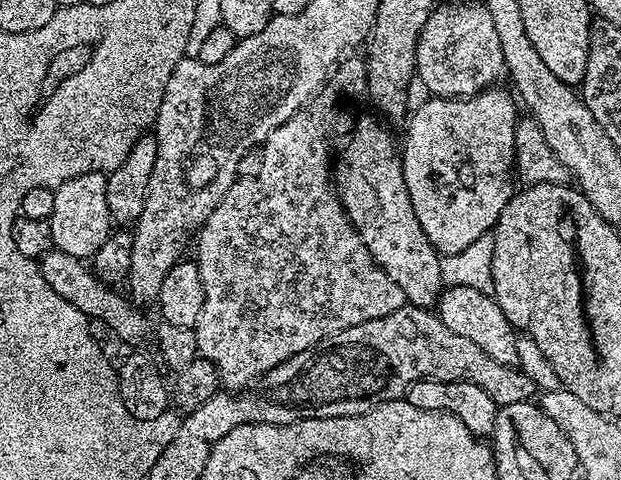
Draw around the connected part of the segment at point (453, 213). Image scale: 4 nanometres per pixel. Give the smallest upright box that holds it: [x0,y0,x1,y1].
[401,88,519,255]

